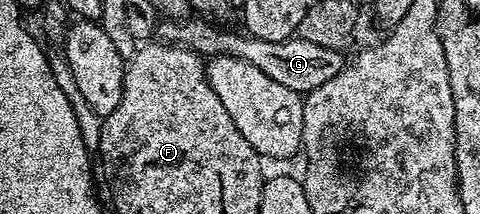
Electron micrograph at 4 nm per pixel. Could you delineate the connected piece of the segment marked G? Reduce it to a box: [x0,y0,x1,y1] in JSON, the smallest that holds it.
[154,17,345,93]

